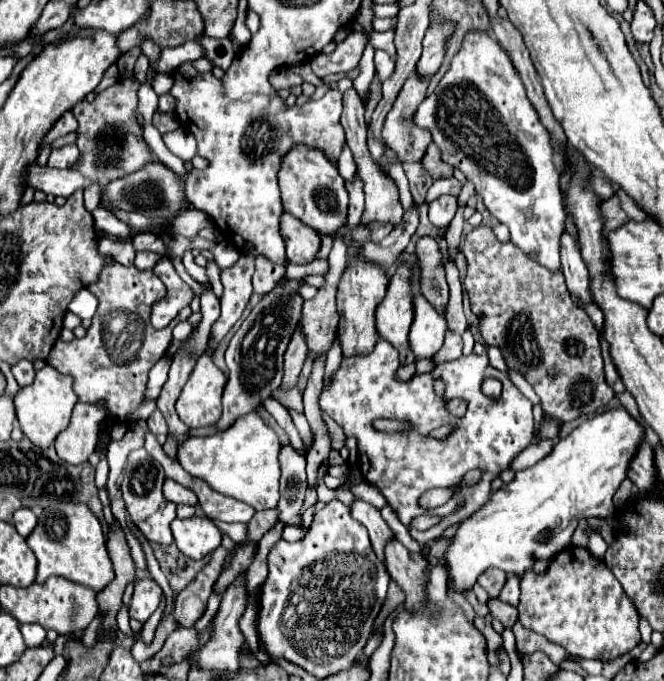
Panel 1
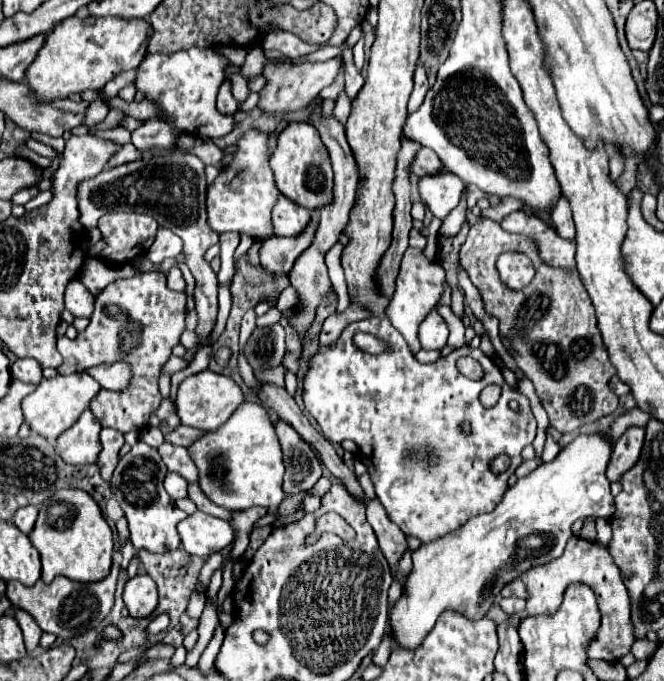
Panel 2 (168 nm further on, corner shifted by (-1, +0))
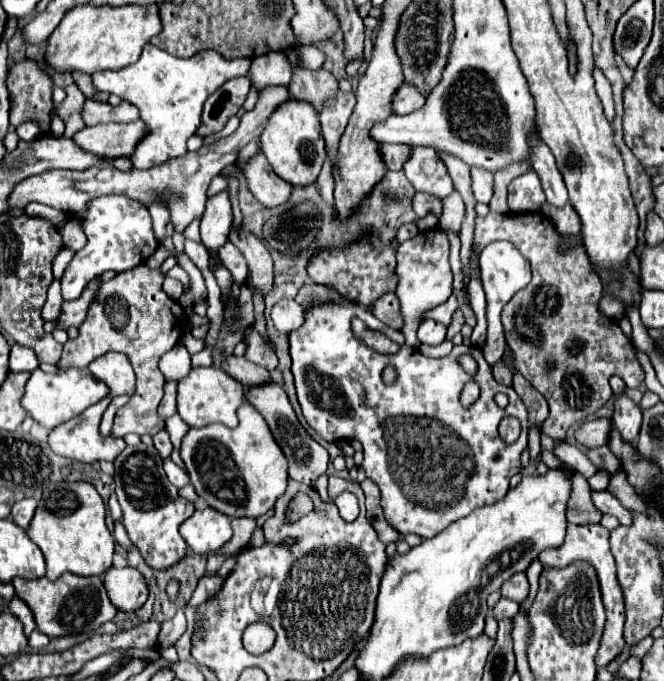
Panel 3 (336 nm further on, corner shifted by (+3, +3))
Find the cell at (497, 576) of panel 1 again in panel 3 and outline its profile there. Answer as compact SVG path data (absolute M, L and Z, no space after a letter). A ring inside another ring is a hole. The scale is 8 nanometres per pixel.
M526 573L512 575L506 583L502 583L502 597L510 597L512 601L518 601L520 597L528 597L528 579Z

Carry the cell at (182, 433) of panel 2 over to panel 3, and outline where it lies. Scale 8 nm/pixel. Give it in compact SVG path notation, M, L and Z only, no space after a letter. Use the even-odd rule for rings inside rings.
M164 429L154 435L154 447L158 449L158 453L160 453L162 457L170 457L172 445L170 445L170 437L168 437L168 433L166 433Z

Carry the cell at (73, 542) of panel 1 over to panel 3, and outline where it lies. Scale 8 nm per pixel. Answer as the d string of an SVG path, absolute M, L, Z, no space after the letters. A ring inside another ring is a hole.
M60 481L48 483L44 487L42 499L26 533L44 553L48 567L46 577L50 581L58 579L62 573L74 573L82 577L102 575L112 567L114 537L108 531L104 519L104 501L92 487L92 483Z

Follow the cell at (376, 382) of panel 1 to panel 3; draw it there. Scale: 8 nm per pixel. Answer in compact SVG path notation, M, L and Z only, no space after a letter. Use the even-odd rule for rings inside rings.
M346 301L316 303L314 307L308 309L306 323L298 331L290 333L288 339L290 339L292 373L298 391L298 401L302 405L302 413L308 425L326 441L358 439L362 443L364 447L362 469L366 471L366 477L370 477L380 487L386 521L400 535L416 533L424 539L430 539L440 531L444 531L454 521L470 515L476 507L492 505L506 495L510 479L516 473L520 473L520 455L528 447L528 411L524 401L518 397L518 393L512 387L500 385L492 377L492 369L478 347L454 345L454 349L446 357L438 357L438 359L424 357L418 349L408 347L404 343L404 335L400 331L386 327L366 307ZM354 315L358 315L368 329L380 331L388 339L398 343L400 351L386 355L374 351L372 347L366 347L366 343L352 333L350 321ZM460 355L472 355L476 359L478 363L476 375L468 375L462 369L462 365L458 363ZM388 363L392 363L398 371L398 379L394 385L386 385L382 381L382 369ZM468 381L476 381L480 385L482 397L478 397L478 401L472 403L470 407L462 407L460 391ZM498 393L508 395L508 405L504 409L498 407L494 401ZM508 415L520 419L522 423L520 439L510 445L506 445L498 435L498 423ZM462 485L466 495L458 501L450 501L454 493L462 495Z

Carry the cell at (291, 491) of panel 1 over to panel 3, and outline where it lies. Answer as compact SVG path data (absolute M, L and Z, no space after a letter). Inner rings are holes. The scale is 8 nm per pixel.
M270 381L270 383L262 383L258 387L250 387L246 391L246 401L250 401L252 407L256 407L262 413L262 417L266 419L266 423L268 423L274 439L276 439L276 443L282 447L282 451L284 451L284 455L288 459L288 465L290 465L290 471L288 471L290 473L290 479L300 481L304 485L314 485L316 479L326 473L328 451L322 445L318 445L306 433L306 429L300 425L300 421L296 419L296 415L292 411L292 405L288 401L286 391L278 383Z

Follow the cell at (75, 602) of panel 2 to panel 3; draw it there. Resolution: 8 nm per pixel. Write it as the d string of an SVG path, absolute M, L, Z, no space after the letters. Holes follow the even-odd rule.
M62 575L56 581L46 577L40 579L22 579L14 577L12 585L16 587L16 595L26 601L32 609L38 631L48 637L66 637L66 635L80 635L92 633L102 623L110 621L116 615L116 607L110 603L102 577L78 577L78 575Z

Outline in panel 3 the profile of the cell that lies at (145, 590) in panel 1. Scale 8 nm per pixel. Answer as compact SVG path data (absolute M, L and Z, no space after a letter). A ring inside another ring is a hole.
M110 567L104 573L104 587L110 595L110 601L118 611L130 613L138 611L146 599L148 599L148 589L146 581L134 567Z

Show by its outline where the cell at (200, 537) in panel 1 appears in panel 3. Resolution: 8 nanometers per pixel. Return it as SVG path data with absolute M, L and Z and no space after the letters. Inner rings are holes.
M212 507L196 509L194 515L182 523L180 533L194 553L210 555L210 553L222 549L230 541L230 537L232 537L230 517Z

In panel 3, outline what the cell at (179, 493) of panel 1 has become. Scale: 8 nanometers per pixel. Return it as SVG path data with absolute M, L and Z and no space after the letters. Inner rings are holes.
M164 459L164 471L166 471L166 475L168 475L170 483L172 483L172 485L176 485L178 489L190 483L188 473L186 473L184 469L180 469L172 459Z

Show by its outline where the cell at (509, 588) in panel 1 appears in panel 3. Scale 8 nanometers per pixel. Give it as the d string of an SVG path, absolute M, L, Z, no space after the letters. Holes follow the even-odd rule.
M500 599L496 605L494 605L494 609L492 609L492 615L494 615L494 619L512 619L516 613L518 613L518 609L520 609L520 605L516 603L516 601L512 601L512 599Z

